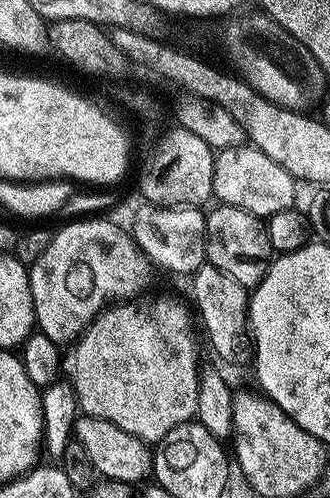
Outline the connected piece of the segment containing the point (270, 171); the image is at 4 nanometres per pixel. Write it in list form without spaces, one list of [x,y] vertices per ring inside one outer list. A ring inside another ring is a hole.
[[[252,145],[223,147],[214,154],[213,160],[215,161],[213,194],[224,206],[247,209],[247,213],[262,217],[288,211],[294,206],[293,198],[297,195],[298,184],[293,175],[287,173],[283,165],[275,165],[275,161],[271,161],[271,157],[267,157],[267,153],[263,153],[258,147]]]

